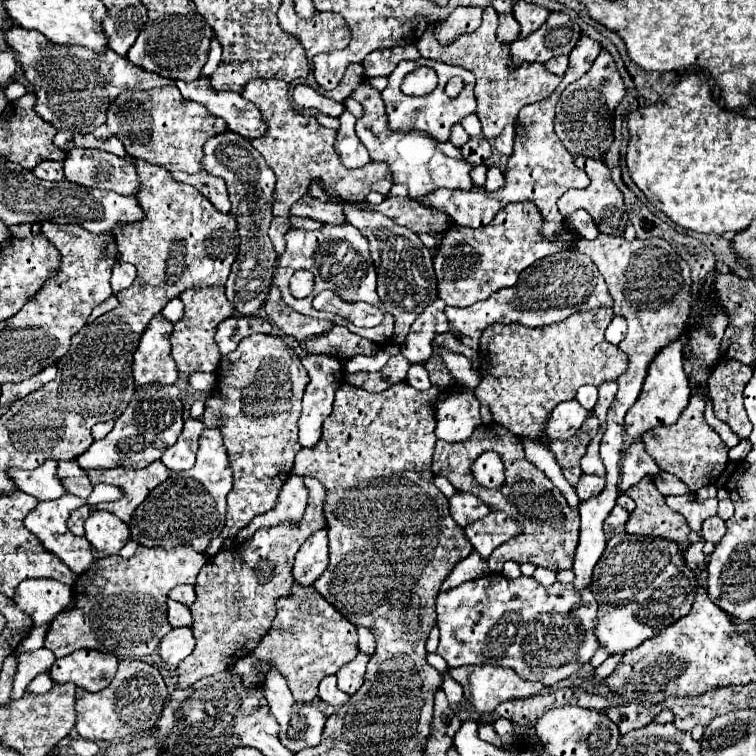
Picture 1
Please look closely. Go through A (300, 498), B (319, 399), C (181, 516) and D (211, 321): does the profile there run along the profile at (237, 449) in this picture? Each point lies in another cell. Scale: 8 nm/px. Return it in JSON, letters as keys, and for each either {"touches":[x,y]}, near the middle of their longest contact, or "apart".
{"A":{"touches":[269,510]},"B":{"touches":[302,395]},"C":{"touches":[232,479]},"D":{"touches":[218,365]}}

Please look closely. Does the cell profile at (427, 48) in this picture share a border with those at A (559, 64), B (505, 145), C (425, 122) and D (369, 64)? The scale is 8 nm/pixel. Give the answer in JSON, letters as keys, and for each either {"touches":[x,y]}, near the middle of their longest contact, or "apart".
{"A":{"touches":[550,71]},"B":{"touches":[503,130]},"C":{"touches":[461,67]},"D":{"touches":[418,50]}}

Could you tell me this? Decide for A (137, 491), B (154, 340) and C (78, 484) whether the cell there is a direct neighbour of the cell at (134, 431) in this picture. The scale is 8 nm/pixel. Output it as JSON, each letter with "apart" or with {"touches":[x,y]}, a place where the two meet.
{"A":{"touches":[123,466]},"B":{"touches":[154,383]},"C":{"touches":[80,465]}}

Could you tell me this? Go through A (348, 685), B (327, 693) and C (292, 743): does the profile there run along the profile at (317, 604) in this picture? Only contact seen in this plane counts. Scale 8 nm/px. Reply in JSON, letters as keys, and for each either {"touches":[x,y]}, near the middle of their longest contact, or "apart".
{"A":{"touches":[346,663]},"B":{"touches":[320,681]},"C":{"touches":[288,687]}}

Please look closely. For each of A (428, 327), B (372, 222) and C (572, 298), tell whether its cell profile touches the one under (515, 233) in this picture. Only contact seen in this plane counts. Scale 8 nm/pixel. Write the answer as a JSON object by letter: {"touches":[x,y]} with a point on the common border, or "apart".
{"A":{"touches":[442,300]},"B":{"touches":[435,275]},"C":{"touches":[515,282]}}

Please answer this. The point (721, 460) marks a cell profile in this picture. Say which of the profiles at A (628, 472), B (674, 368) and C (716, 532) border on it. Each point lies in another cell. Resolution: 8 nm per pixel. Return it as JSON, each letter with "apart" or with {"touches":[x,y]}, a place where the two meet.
{"A":{"touches":[650,455]},"B":{"touches":[674,421]},"C":"apart"}

